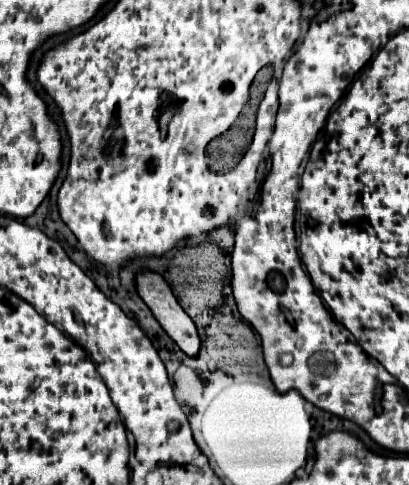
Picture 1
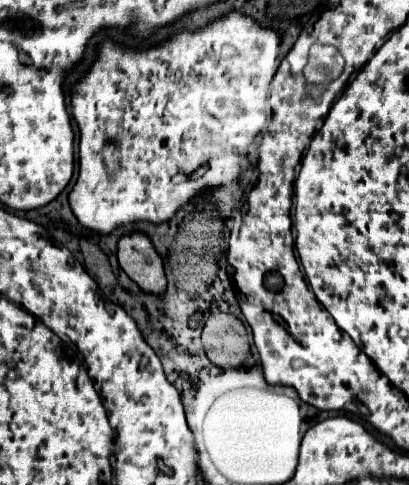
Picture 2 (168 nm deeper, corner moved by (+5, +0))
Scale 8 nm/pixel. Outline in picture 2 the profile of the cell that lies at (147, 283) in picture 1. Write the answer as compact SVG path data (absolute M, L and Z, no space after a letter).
M131 232L119 240L119 266L145 292L163 294L167 286L163 258L155 250L151 238L143 232Z

